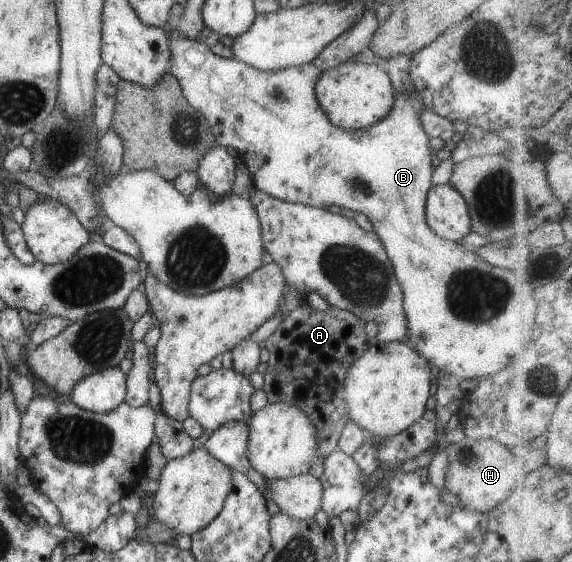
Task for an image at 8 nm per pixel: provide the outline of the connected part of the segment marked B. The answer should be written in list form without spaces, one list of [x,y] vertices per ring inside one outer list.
[[[175,26],[171,31],[171,36],[168,38],[168,41],[171,55],[168,71],[179,81],[183,97],[186,97],[187,101],[189,101],[199,113],[202,113],[203,117],[208,121],[209,127],[211,127],[211,133],[215,136],[217,146],[232,148],[236,152],[236,155],[241,155],[241,157],[245,159],[251,181],[253,181],[253,185],[256,189],[281,201],[320,208],[339,205],[341,208],[352,209],[356,213],[364,214],[369,218],[369,221],[375,228],[376,234],[385,246],[389,259],[393,262],[395,275],[403,292],[403,307],[406,313],[408,335],[412,347],[414,347],[429,364],[435,365],[440,373],[448,373],[449,375],[457,377],[460,381],[464,379],[479,380],[480,378],[490,376],[491,374],[497,373],[500,369],[507,367],[512,362],[512,358],[519,353],[525,352],[527,354],[530,352],[533,332],[538,325],[539,301],[537,288],[535,285],[531,285],[531,281],[529,281],[529,273],[519,270],[505,270],[491,265],[491,263],[487,263],[487,261],[481,259],[476,252],[465,249],[463,244],[459,245],[459,242],[449,241],[448,239],[443,239],[435,235],[429,225],[427,225],[425,215],[426,197],[427,192],[432,186],[431,178],[436,164],[436,158],[429,147],[431,138],[425,133],[423,123],[421,123],[421,119],[419,119],[421,111],[425,111],[425,103],[423,103],[423,99],[419,97],[419,93],[417,93],[416,90],[411,91],[409,95],[401,95],[401,93],[395,91],[395,102],[393,102],[390,112],[387,113],[383,119],[369,127],[363,127],[357,130],[346,130],[332,124],[327,114],[321,109],[316,96],[315,87],[316,82],[319,81],[319,77],[321,77],[322,71],[315,63],[311,62],[299,65],[299,67],[279,69],[279,71],[261,71],[242,61],[237,61],[235,58],[219,57],[216,53],[213,53],[211,47],[206,47],[203,41],[183,37],[183,33],[179,33],[179,29],[176,29]]]

